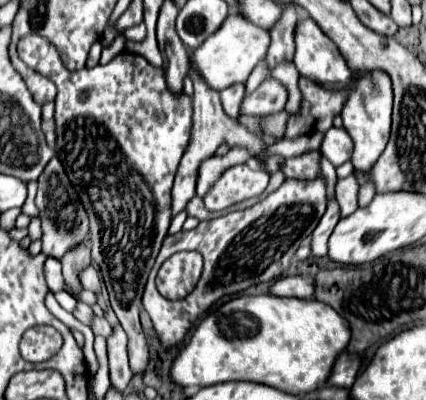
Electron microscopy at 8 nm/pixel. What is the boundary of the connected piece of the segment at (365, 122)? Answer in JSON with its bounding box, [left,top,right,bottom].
[293,19,393,171]

